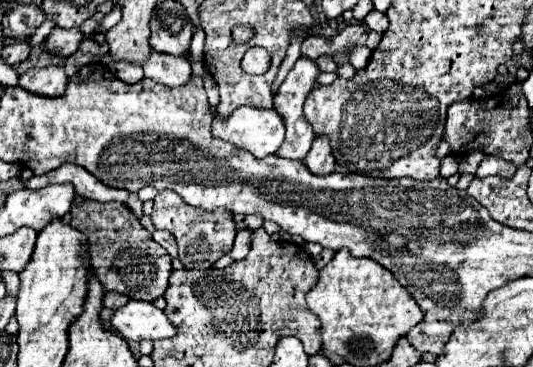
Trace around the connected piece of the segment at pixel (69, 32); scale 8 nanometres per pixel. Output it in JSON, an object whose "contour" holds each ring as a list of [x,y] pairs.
{"contour":[[[56,27],[50,33],[50,37],[46,39],[46,43],[48,43],[48,47],[52,47],[52,51],[60,51],[60,55],[70,57],[78,51],[84,37],[86,35],[80,29],[60,29],[60,27]]]}

